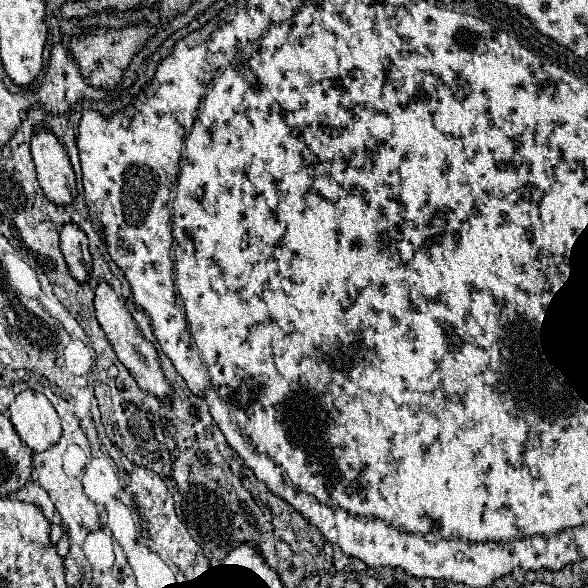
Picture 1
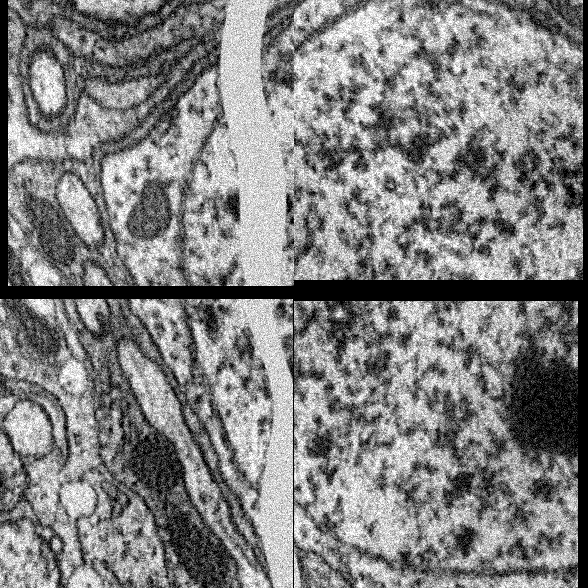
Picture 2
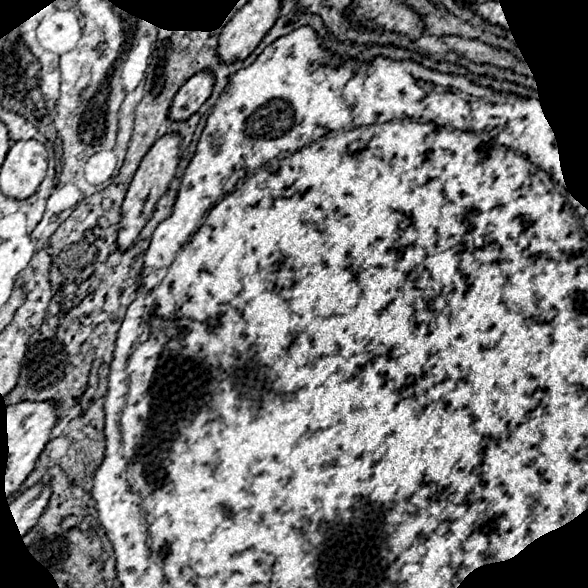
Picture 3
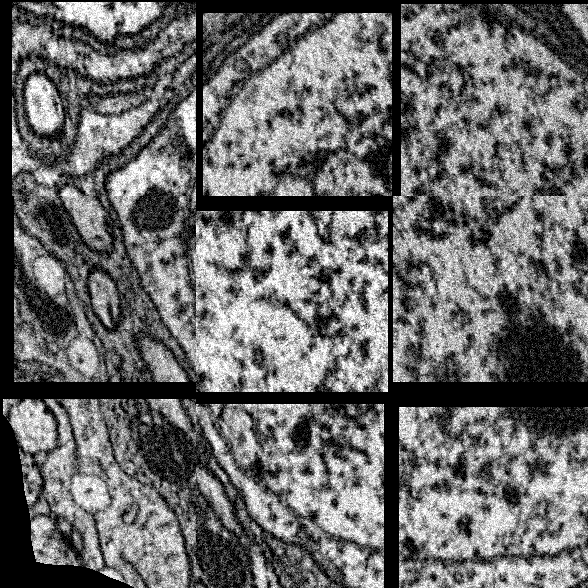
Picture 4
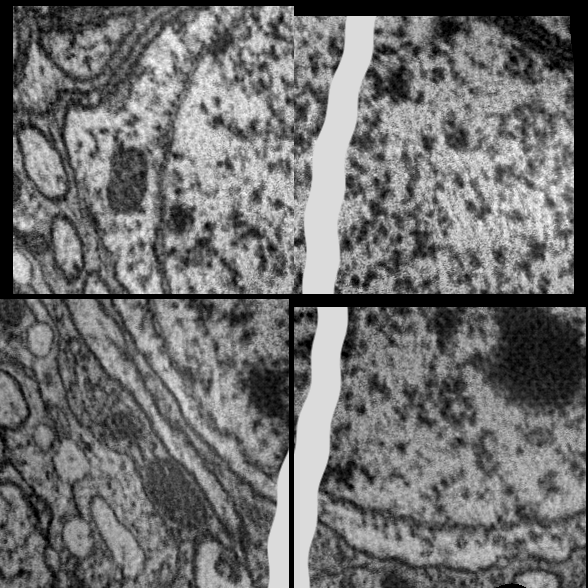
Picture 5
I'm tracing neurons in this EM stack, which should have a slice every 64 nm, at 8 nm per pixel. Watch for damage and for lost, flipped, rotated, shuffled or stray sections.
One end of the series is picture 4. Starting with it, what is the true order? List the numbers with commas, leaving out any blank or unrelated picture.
4, 2, 5, 1, 3

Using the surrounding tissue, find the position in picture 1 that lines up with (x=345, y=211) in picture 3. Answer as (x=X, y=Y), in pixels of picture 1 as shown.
(x=255, y=179)

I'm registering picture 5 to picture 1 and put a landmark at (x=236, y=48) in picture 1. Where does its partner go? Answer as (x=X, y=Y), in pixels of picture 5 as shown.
(x=219, y=26)

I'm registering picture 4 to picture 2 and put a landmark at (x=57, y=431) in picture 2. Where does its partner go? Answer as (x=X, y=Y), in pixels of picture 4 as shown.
(x=64, y=427)

